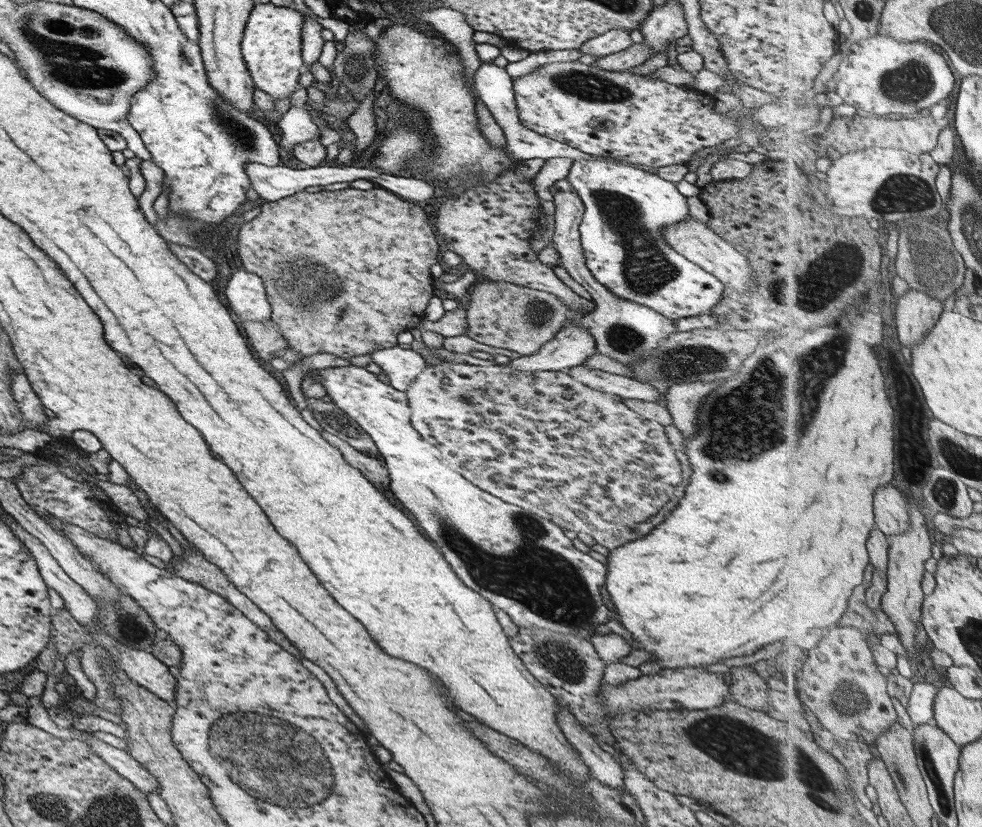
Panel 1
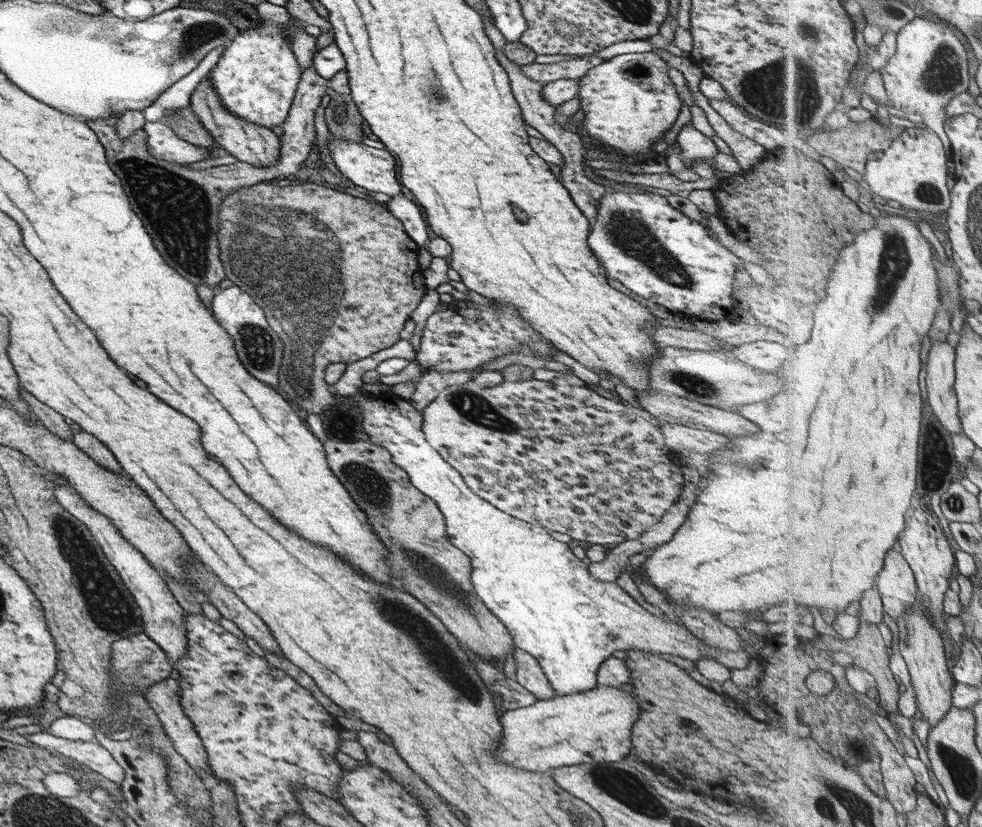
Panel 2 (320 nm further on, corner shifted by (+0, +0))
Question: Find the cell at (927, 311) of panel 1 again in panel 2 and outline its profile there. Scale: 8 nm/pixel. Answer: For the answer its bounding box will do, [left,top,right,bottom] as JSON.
[925,341,965,434]

